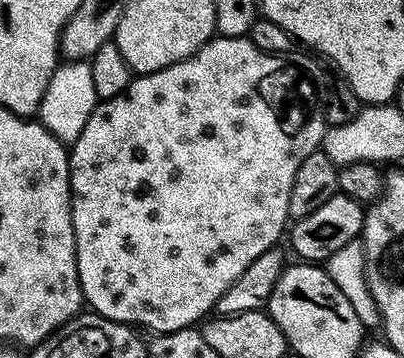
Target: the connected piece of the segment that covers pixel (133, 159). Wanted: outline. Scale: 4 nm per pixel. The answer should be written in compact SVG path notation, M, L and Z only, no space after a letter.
M216 35L194 55L170 67L162 67L162 71L133 76L124 93L97 104L90 119L86 119L86 127L82 127L82 135L71 142L68 155L78 279L91 312L111 321L123 321L133 327L145 325L153 329L151 332L156 335L191 329L215 310L219 297L250 267L254 259L273 248L283 233L285 236L290 221L288 208L294 175L302 159L321 148L328 128L314 93L312 97L311 87L300 82L299 71L286 58L284 55L270 53L267 49L259 49L248 37Z

